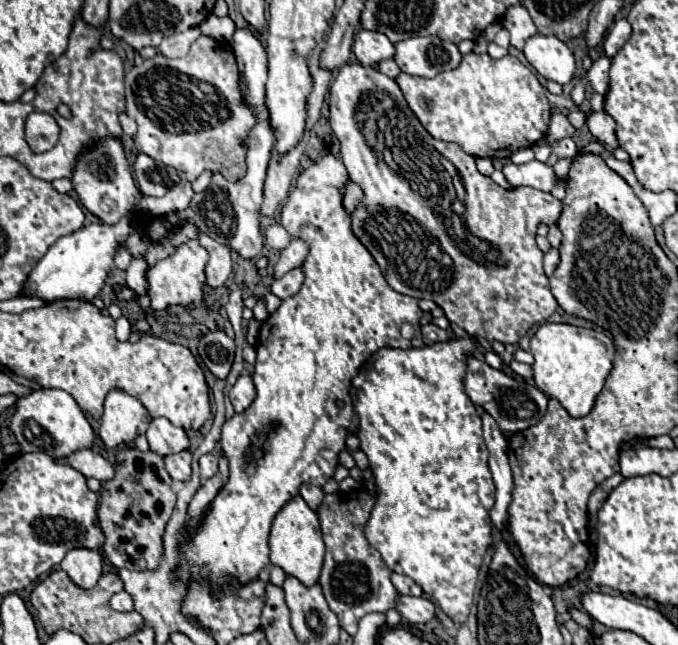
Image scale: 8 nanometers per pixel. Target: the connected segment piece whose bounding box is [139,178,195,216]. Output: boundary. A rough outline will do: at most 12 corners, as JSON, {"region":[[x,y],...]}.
{"region":[[181,178],[163,198],[141,198],[139,210],[155,216],[181,212],[193,198]]}

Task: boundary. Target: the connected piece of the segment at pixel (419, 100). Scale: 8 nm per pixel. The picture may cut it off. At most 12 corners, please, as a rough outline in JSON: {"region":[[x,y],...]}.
{"region":[[467,54],[395,78],[437,140],[509,158],[547,134],[537,76]]}

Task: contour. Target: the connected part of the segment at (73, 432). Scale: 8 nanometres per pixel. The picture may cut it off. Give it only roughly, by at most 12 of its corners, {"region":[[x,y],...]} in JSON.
{"region":[[55,388],[19,398],[11,430],[21,452],[65,458],[93,448],[73,396]]}

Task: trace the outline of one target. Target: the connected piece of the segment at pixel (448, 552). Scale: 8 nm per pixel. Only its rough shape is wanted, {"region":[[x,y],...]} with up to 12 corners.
{"region":[[469,338],[351,380],[389,570],[467,622],[495,484]]}

